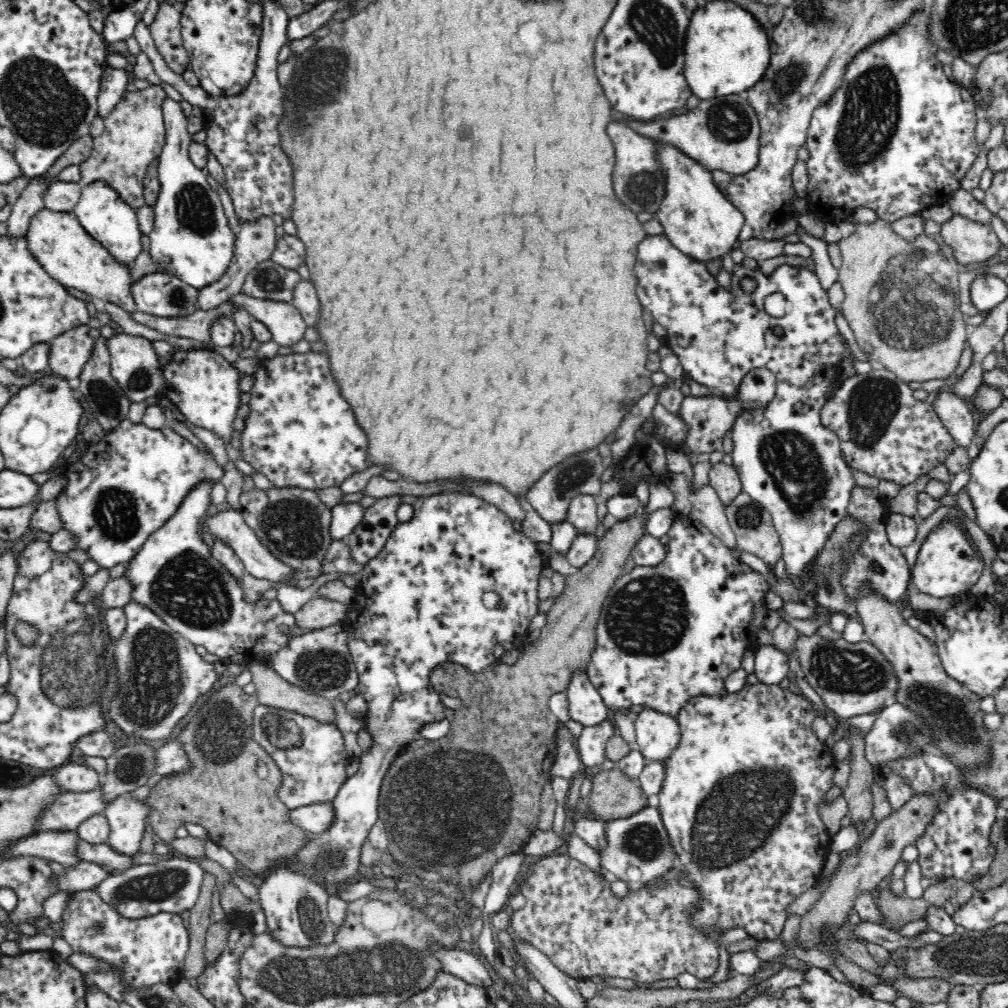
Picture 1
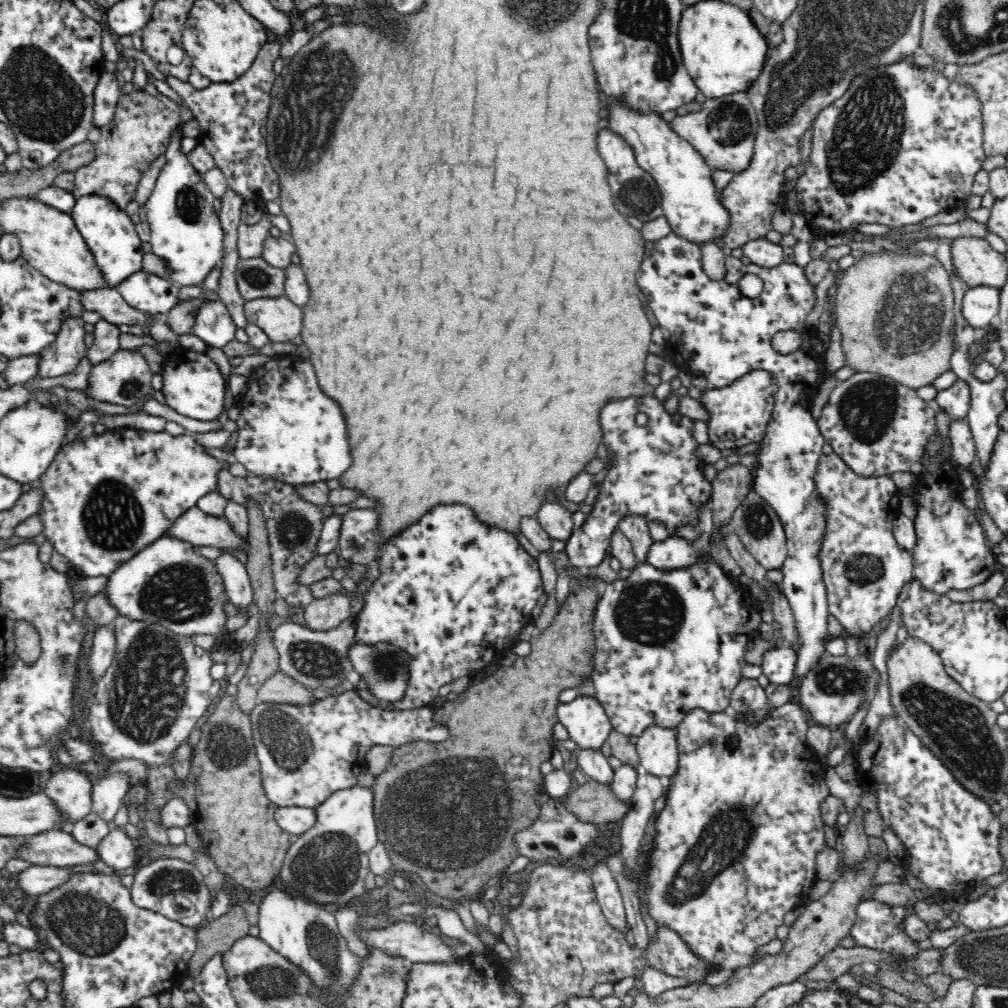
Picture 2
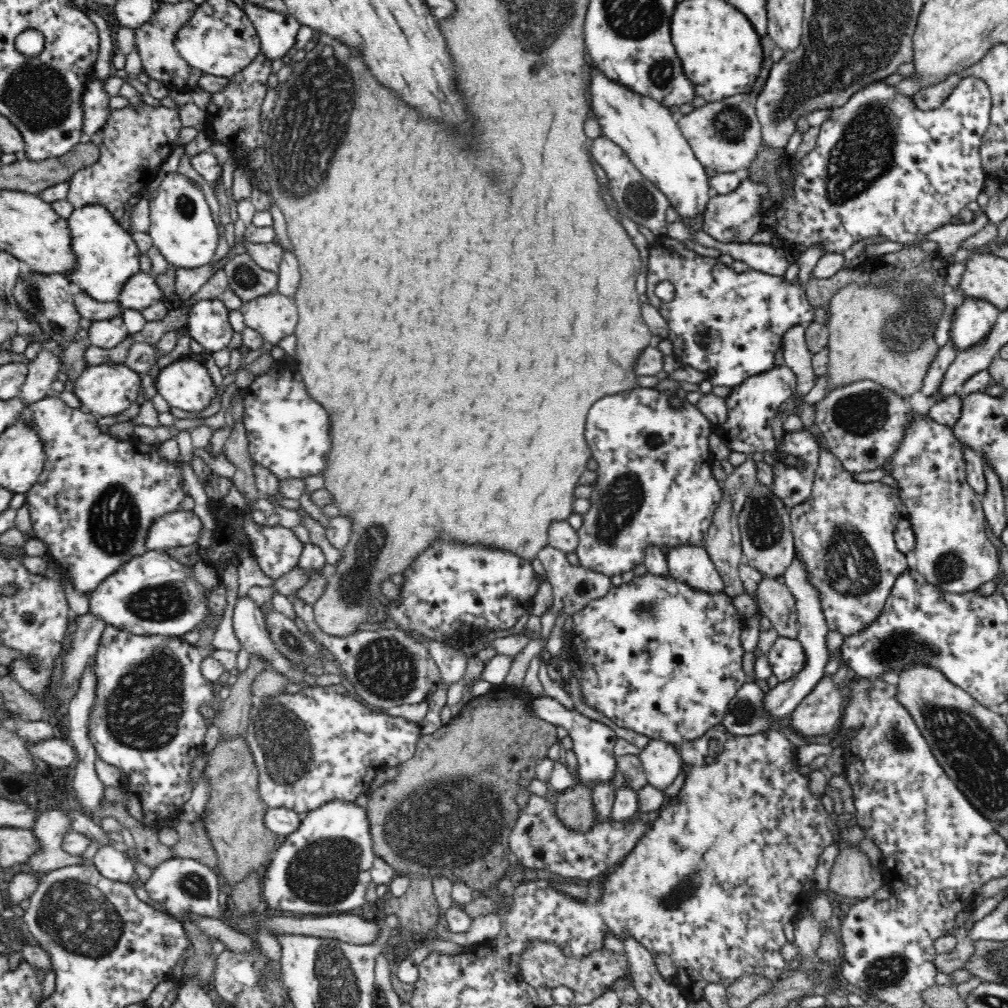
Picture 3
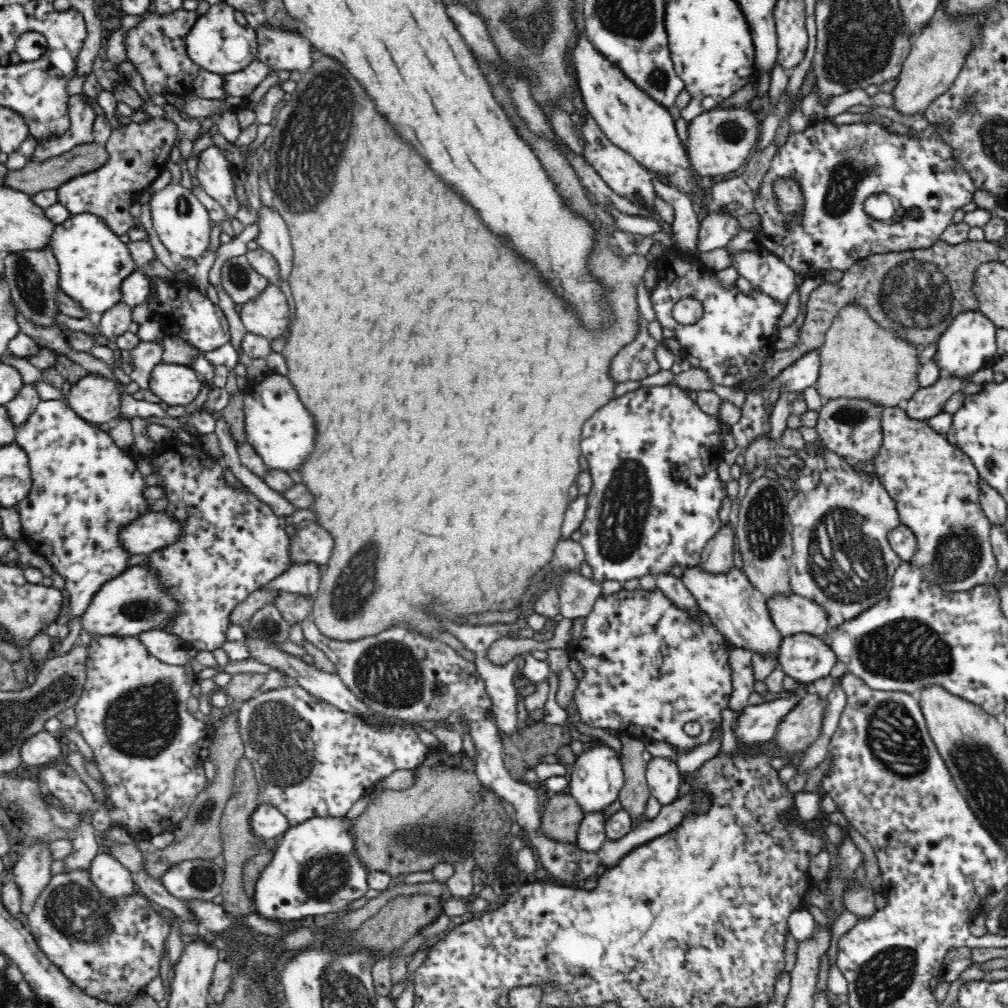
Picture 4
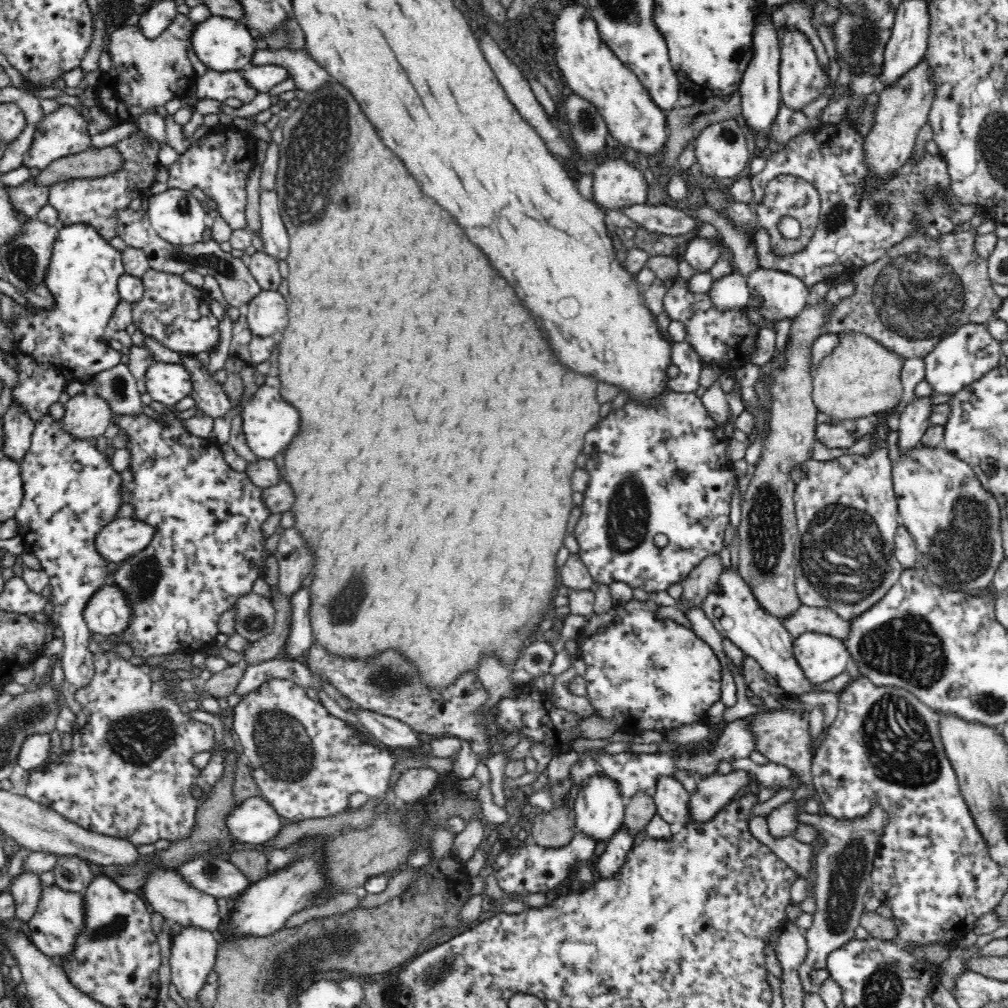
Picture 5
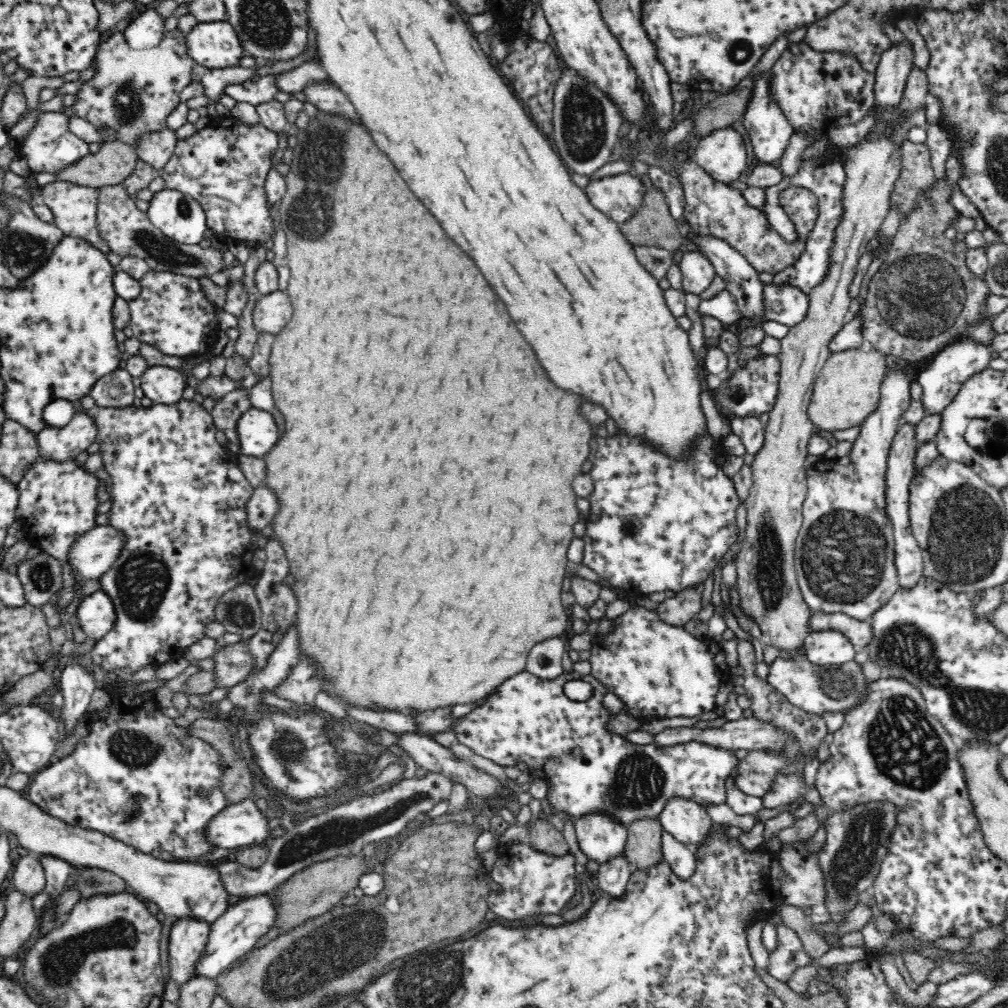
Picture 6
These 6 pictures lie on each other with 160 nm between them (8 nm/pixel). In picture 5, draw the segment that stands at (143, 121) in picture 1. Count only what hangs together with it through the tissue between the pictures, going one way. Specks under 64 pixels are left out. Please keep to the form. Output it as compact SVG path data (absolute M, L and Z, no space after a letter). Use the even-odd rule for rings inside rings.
M132 135L119 140L116 145L124 158L118 172L102 178L60 181L49 187L48 203L57 210L60 226L90 225L102 239L109 242L116 236L117 210L126 208L134 198L141 198L144 190L155 182L154 175L160 166L159 145L156 141L146 145L136 135Z

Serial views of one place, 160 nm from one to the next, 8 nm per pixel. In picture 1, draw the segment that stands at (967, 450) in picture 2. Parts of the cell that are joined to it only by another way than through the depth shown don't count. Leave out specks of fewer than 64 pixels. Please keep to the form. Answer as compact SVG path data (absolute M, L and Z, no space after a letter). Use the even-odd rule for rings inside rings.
M942 391L933 402L933 407L946 431L953 436L956 447L968 450L978 428L978 419L970 402L962 400L954 393Z

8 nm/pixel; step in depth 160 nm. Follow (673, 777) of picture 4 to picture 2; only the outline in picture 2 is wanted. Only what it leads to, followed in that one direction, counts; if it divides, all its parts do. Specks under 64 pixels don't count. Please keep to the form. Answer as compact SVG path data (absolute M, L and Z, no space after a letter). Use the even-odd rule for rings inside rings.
M652 725L646 728L635 744L639 764L648 773L660 778L673 777L679 767L679 752L676 729Z

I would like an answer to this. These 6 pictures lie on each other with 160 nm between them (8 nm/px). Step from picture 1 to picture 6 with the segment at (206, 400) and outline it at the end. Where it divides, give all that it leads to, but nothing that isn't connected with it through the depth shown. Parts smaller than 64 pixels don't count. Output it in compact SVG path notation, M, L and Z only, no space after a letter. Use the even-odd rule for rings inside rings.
M149 366L140 377L140 387L144 396L154 403L174 404L182 399L187 379L182 370L166 366Z

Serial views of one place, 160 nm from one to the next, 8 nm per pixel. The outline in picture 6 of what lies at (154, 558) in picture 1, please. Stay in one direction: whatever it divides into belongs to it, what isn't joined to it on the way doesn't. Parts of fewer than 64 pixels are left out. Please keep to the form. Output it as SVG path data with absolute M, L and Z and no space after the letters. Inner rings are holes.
M101 590L84 596L77 606L76 615L78 623L81 626L80 639L84 640L86 637L99 641L109 630L112 630L114 622L116 622L116 611L114 611L114 603L110 596Z

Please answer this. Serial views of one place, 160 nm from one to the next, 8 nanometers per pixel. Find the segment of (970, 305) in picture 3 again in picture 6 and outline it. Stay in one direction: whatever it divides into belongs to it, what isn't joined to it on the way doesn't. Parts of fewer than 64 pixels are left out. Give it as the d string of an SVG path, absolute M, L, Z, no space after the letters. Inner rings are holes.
M956 341L946 344L940 351L929 358L928 364L916 376L916 380L922 387L921 403L925 416L942 414L947 404L960 390L960 386L974 374L988 368L988 362L992 360L990 353L992 347L972 341Z

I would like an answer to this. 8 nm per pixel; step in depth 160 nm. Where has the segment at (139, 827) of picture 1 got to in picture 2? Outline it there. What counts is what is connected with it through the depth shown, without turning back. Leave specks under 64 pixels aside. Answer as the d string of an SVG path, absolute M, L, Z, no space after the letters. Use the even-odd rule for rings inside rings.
M113 825L108 836L105 836L96 846L96 853L99 860L119 874L133 866L136 858L136 848L130 837L126 835L123 827Z

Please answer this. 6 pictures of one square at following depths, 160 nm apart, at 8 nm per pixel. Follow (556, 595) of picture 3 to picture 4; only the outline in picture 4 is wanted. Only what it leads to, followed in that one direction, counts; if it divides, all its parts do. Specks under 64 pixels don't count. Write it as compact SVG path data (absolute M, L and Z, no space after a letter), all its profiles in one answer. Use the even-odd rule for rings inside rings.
M564 571L559 586L559 614L564 618L577 619L588 616L600 594L600 582L589 580L580 573Z

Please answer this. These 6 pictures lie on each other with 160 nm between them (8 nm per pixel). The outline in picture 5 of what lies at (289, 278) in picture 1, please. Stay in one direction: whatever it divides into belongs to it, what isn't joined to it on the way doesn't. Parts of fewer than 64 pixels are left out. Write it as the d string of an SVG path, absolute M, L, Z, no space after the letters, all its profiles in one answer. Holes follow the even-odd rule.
M126 207L117 210L116 236L122 238L126 247L144 251L151 269L178 275L194 270L204 277L213 276L221 286L224 300L228 306L240 308L247 305L261 291L260 285L252 277L242 259L234 258L230 253L222 251L214 239L190 245L170 244L158 236L150 223L148 212L144 209L132 210Z

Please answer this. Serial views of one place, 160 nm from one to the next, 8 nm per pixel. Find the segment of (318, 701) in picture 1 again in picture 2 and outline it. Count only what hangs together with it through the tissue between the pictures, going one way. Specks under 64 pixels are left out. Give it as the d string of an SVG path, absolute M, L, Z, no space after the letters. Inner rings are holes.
M280 670L263 682L257 694L259 702L308 704L314 698L308 687Z

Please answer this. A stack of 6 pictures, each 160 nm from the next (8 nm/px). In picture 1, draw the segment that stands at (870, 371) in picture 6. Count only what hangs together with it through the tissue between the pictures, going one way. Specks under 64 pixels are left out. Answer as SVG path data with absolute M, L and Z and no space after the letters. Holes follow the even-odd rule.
M852 212L850 216L846 216L846 221L850 222L850 236L842 238L837 242L827 242L826 239L821 240L828 245L836 243L842 251L842 266L838 269L838 282L843 287L844 299L841 303L841 313L847 320L851 328L855 342L859 349L865 353L866 361L875 367L884 368L893 372L902 382L918 386L926 380L940 380L950 376L958 366L958 360L962 356L964 342L968 339L969 330L971 329L964 321L963 313L959 308L960 284L958 283L958 272L961 270L958 262L955 262L954 255L949 253L947 247L938 244L938 240L934 240L934 236L926 236L926 232L918 232L918 236L902 236L902 232L898 232L898 228L894 228L894 222L886 222L880 216L870 216L870 220L858 220L858 212Z

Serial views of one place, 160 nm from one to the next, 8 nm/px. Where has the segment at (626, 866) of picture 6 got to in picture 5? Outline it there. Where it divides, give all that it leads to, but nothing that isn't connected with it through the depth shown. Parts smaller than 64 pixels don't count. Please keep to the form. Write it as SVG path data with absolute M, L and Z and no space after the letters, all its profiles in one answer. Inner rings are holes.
M622 827L609 840L604 852L599 856L597 870L600 879L615 877L624 866L628 852L634 847L634 839L626 827Z

